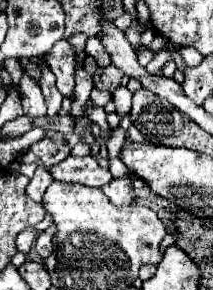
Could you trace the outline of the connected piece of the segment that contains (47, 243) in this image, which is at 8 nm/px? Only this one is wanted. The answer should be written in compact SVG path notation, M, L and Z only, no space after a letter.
M49 226L47 230L43 230L39 236L37 236L37 240L35 240L35 250L37 250L37 254L41 256L41 258L47 258L49 254L51 254L51 250L53 250L53 236L55 236L55 226Z

